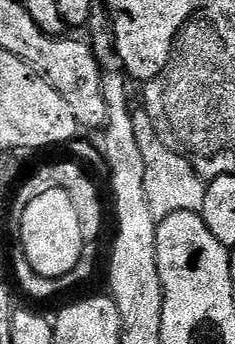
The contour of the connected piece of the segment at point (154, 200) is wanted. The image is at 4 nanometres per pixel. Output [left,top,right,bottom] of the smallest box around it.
[132,107,207,219]

